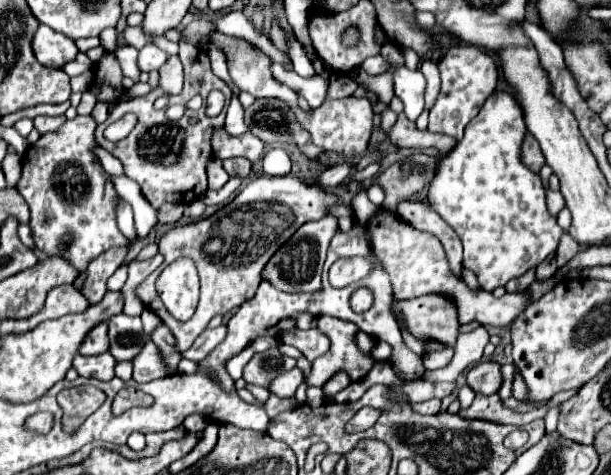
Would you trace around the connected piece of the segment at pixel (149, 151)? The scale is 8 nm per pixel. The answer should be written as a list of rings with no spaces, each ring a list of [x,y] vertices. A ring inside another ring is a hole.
[[[105,53],[103,59],[99,63],[95,63],[95,71],[93,71],[93,83],[101,83],[97,95],[97,101],[103,103],[113,103],[111,115],[109,119],[97,127],[95,131],[95,141],[97,145],[101,145],[103,149],[107,149],[111,155],[115,155],[125,169],[125,175],[129,179],[135,179],[141,187],[143,197],[155,207],[159,209],[165,199],[171,203],[191,203],[195,199],[199,199],[205,191],[207,191],[207,173],[205,173],[205,165],[209,161],[209,157],[213,157],[211,151],[211,135],[217,127],[223,127],[225,123],[225,111],[221,111],[217,117],[207,117],[205,115],[205,107],[201,107],[197,111],[199,123],[197,125],[189,125],[189,117],[191,113],[185,113],[179,121],[171,121],[167,119],[165,111],[157,111],[153,107],[155,99],[161,97],[161,89],[149,91],[147,95],[141,97],[131,97],[129,101],[125,101],[123,97],[127,97],[127,91],[121,83],[123,79],[123,71],[119,61],[115,59],[115,55]],[[125,113],[135,113],[139,117],[139,123],[135,127],[135,131],[123,139],[123,141],[107,141],[103,137],[103,131],[107,129],[107,125],[111,125],[113,121],[117,121],[119,117],[123,117]]]

